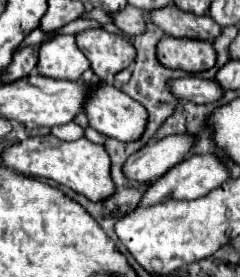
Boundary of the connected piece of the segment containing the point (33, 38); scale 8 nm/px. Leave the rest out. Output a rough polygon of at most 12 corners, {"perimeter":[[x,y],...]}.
{"perimeter":[[36,28],[22,41],[24,46],[40,44],[50,40],[52,33]]}

